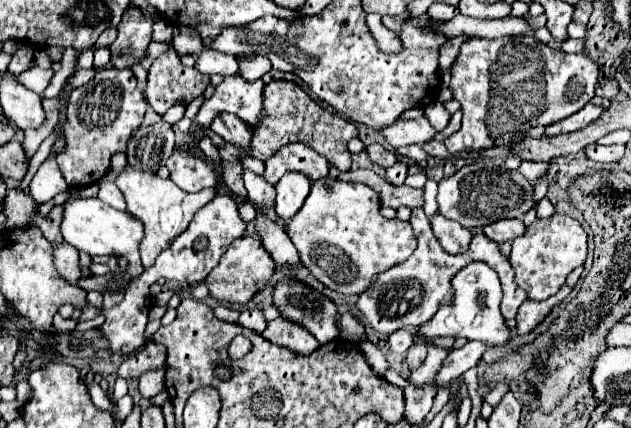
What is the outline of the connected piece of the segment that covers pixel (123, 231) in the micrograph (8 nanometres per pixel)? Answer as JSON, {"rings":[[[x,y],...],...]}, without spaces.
{"rings":[[[76,199],[64,207],[64,219],[62,219],[62,237],[74,245],[76,249],[88,253],[88,255],[114,255],[114,257],[126,257],[128,269],[126,272],[131,278],[139,277],[144,267],[141,262],[138,247],[142,243],[144,227],[140,219],[134,219],[128,211],[118,211],[106,205],[100,199]]]}

